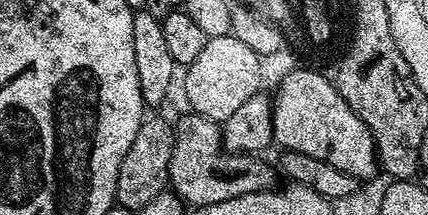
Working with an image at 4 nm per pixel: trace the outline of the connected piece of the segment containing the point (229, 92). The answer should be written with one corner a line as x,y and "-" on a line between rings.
221,35
215,39
207,38
200,57
185,68
186,99
190,102
189,110
205,119
223,121
235,113
236,109
256,93
258,85
258,63
260,56
244,41
235,35

